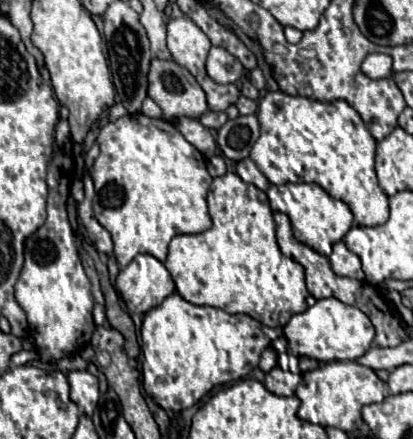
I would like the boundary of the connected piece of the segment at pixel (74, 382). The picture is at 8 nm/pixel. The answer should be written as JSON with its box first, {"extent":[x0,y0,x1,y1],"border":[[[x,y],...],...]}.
{"extent":[67,371,99,415],"border":[[[71,371],[67,373],[69,385],[71,385],[71,399],[87,413],[91,415],[97,399],[99,399],[99,381],[95,375],[91,375],[89,371]]]}

